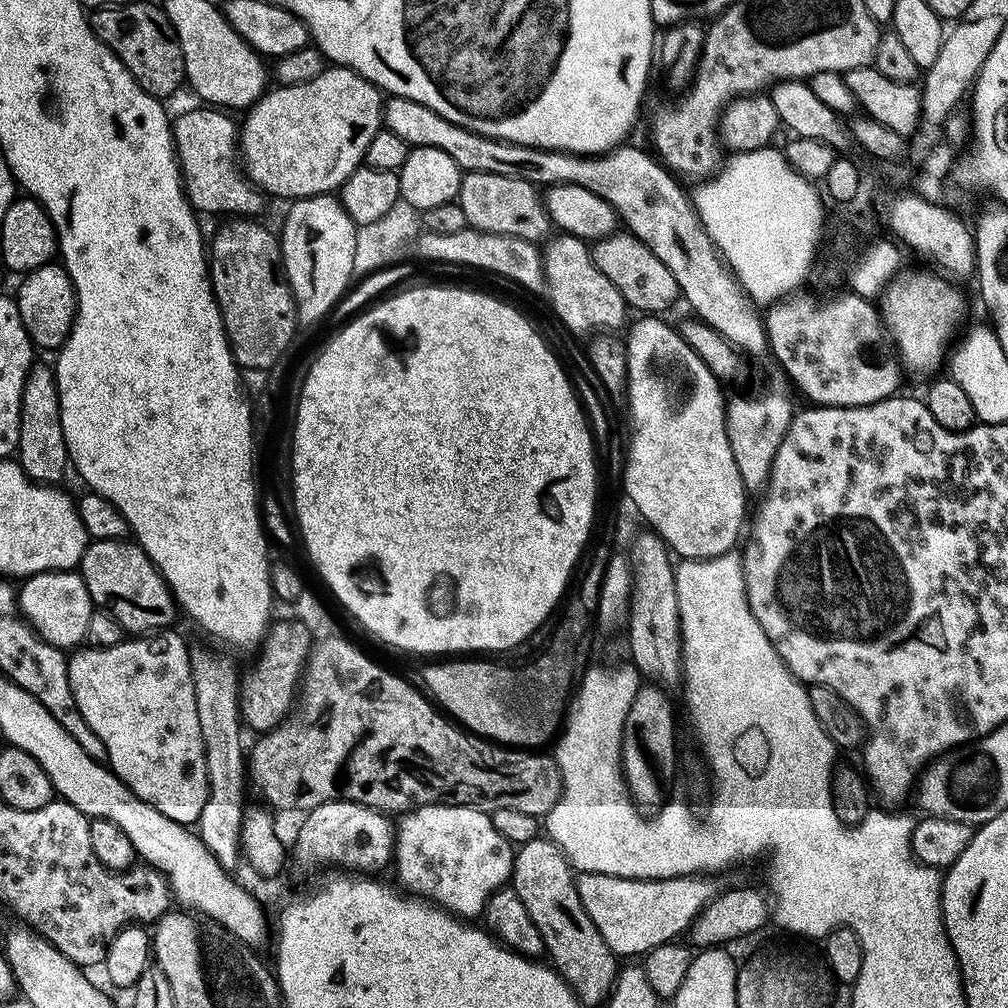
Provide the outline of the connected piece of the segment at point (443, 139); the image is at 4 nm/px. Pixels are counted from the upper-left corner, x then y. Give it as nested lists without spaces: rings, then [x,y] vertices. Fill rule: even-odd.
[[[388,96],[384,100],[383,127],[398,134],[398,138],[405,140],[412,148],[437,148],[450,154],[450,158],[454,158],[454,162],[458,162],[458,166],[464,172],[502,174],[506,178],[518,178],[537,186],[573,184],[598,194],[598,198],[602,198],[614,209],[623,227],[641,240],[663,262],[666,270],[670,270],[670,274],[674,274],[674,282],[678,282],[681,297],[685,301],[688,299],[689,306],[696,311],[693,313],[699,319],[709,324],[714,330],[721,332],[738,349],[762,348],[764,350],[768,348],[766,324],[761,313],[760,316],[756,313],[757,305],[744,293],[743,286],[733,276],[731,268],[725,264],[723,256],[716,249],[715,242],[702,226],[700,215],[696,212],[689,193],[687,196],[680,189],[681,181],[669,172],[651,151],[648,153],[640,148],[621,146],[598,156],[580,156],[576,152],[549,152],[546,148],[531,148],[471,132],[442,118],[442,114],[434,114],[430,106],[422,106],[422,102],[414,102],[410,98],[401,96]]]

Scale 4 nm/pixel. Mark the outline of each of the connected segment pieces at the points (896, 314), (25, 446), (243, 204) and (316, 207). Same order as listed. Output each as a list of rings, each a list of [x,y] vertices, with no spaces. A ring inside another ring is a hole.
[[[920,268],[899,271],[878,300],[884,327],[896,345],[901,365],[914,375],[927,378],[935,377],[935,372],[945,367],[950,352],[948,339],[964,316],[964,296],[956,289],[959,287],[951,279],[932,272]]]
[[[40,362],[33,363],[28,372],[28,377],[22,390],[22,402],[20,403],[20,437],[16,443],[18,463],[24,469],[24,473],[30,479],[41,484],[55,485],[64,476],[64,471],[69,471],[68,447],[66,438],[62,434],[62,418],[60,417],[60,399],[58,398],[58,386],[56,374],[51,367],[48,368]]]
[[[199,106],[200,108],[192,108],[189,112],[184,112],[180,117],[171,121],[172,126],[172,144],[176,148],[176,161],[180,163],[180,179],[184,181],[184,194],[188,198],[188,203],[192,205],[197,213],[203,212],[228,212],[224,214],[235,214],[240,218],[256,218],[261,214],[260,211],[264,208],[264,200],[266,201],[265,193],[261,192],[251,180],[244,174],[241,161],[238,159],[238,124],[237,121],[232,121],[227,111],[221,110],[216,106]]]
[[[331,193],[295,200],[287,208],[278,238],[281,267],[295,298],[297,323],[310,326],[335,309],[354,278],[358,226]]]

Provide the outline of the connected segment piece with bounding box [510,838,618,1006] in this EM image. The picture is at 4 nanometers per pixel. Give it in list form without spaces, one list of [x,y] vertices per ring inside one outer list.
[[[547,838],[519,845],[514,852],[510,887],[522,898],[530,918],[534,918],[551,967],[559,972],[576,999],[584,1006],[603,1005],[616,985],[618,957],[598,934],[598,926],[590,922],[590,914],[586,914],[586,906],[578,898],[574,869],[562,849]]]

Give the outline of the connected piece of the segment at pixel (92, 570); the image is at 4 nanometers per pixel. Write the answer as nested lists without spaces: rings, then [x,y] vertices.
[[[91,541],[80,559],[78,571],[90,591],[93,605],[109,610],[129,635],[144,636],[169,629],[178,617],[175,596],[164,576],[135,541]]]

